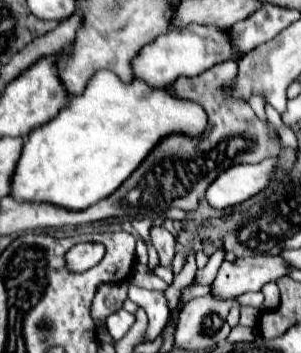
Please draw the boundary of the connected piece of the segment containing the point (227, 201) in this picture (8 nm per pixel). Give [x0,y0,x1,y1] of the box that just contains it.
[206,158,278,210]

